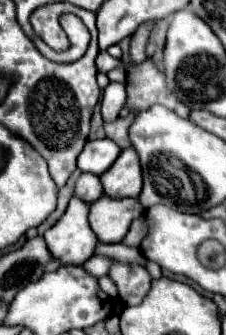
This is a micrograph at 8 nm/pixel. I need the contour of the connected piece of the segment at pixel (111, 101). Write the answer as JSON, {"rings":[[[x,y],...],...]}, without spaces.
{"rings":[[[110,81],[108,87],[104,89],[104,95],[102,95],[102,117],[104,117],[104,121],[116,119],[118,113],[122,111],[122,107],[126,105],[126,99],[128,99],[126,85],[128,83]]]}

